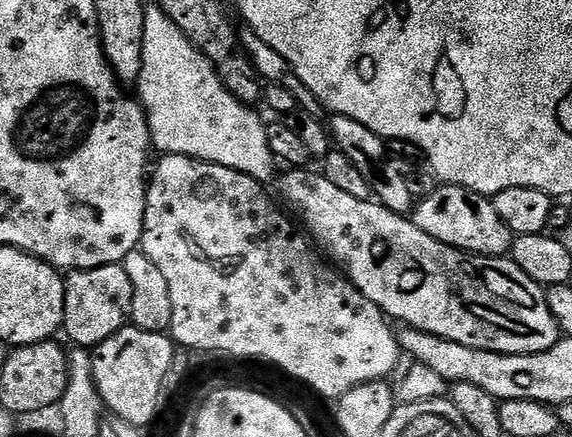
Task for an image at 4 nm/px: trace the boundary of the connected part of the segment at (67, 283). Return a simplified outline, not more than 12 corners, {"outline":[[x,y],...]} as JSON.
{"outline":[[123,264],[64,277],[64,328],[76,347],[129,324]]}

